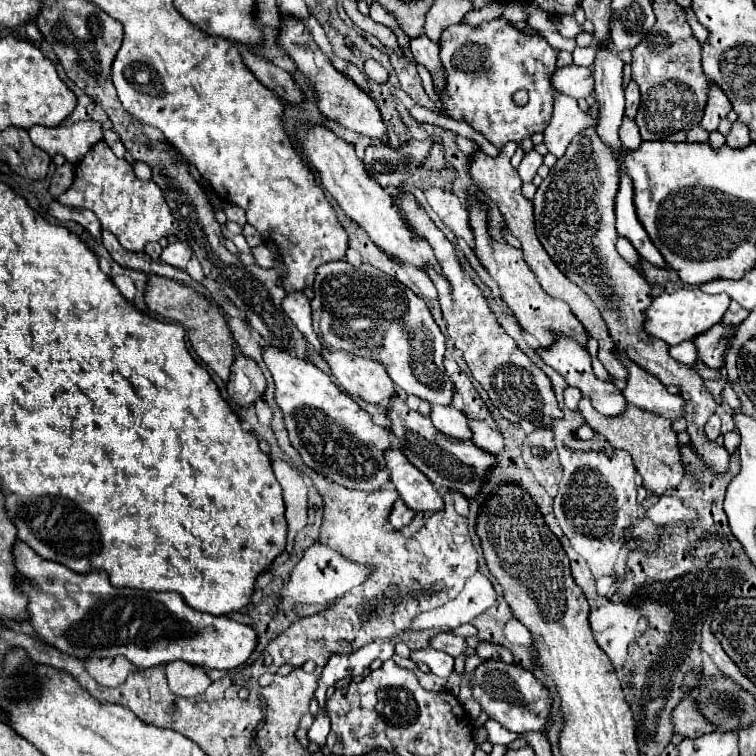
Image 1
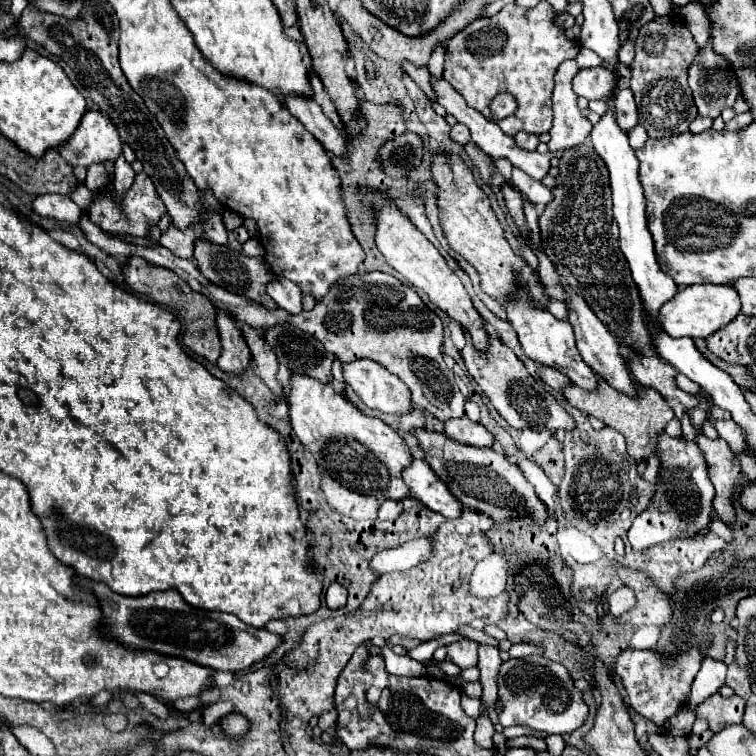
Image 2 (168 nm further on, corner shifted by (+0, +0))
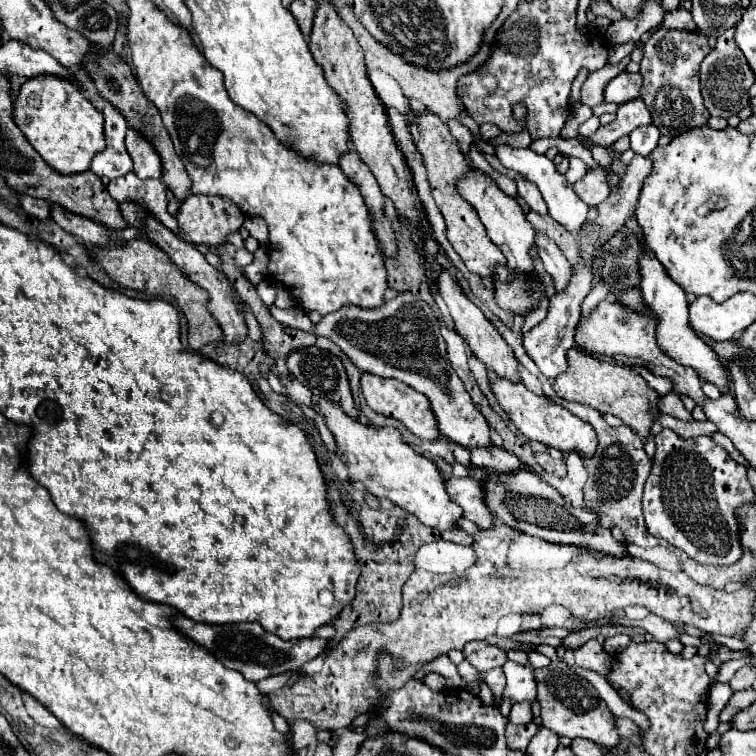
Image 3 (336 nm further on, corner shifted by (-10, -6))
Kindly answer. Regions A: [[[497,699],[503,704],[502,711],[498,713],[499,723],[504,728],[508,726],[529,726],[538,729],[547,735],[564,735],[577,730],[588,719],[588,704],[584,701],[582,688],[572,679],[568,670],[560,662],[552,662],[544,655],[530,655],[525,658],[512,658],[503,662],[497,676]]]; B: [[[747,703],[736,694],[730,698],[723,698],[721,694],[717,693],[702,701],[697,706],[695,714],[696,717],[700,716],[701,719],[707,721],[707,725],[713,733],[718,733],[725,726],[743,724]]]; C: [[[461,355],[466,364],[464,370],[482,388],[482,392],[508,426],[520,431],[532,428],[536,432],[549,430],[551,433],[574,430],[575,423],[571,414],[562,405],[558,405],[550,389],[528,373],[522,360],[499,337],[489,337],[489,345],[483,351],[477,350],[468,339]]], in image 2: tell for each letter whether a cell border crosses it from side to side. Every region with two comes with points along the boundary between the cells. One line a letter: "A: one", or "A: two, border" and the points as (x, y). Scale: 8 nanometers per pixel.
A: one
B: one
C: one

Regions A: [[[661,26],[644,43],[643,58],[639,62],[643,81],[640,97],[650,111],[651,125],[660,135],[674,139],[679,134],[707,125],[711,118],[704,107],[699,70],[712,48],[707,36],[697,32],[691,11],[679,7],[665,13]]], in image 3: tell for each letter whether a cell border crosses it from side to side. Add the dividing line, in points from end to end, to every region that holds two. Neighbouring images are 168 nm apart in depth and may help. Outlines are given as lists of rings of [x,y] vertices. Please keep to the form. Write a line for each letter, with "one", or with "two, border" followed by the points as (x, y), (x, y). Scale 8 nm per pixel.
A: two, border (662, 26), (679, 29), (696, 31)

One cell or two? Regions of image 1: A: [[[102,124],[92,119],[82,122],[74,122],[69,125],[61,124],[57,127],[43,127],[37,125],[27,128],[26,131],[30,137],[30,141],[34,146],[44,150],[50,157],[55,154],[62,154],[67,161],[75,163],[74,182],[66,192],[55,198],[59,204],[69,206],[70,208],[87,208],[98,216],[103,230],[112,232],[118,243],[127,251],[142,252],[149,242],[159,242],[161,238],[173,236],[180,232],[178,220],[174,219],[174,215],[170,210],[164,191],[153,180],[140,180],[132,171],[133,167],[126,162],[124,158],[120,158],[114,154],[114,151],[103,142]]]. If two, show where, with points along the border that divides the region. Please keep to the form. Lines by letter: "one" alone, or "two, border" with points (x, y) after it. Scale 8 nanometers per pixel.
A: two, border (102, 141), (98, 141), (75, 163)

